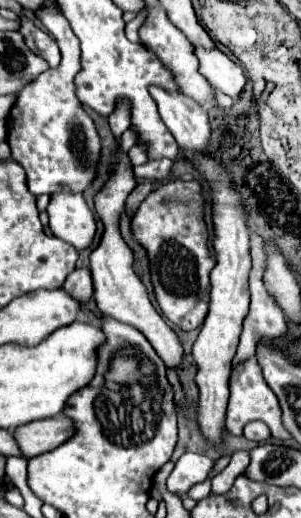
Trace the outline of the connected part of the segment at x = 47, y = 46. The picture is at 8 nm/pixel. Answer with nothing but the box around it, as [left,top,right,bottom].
[18,18,60,68]

